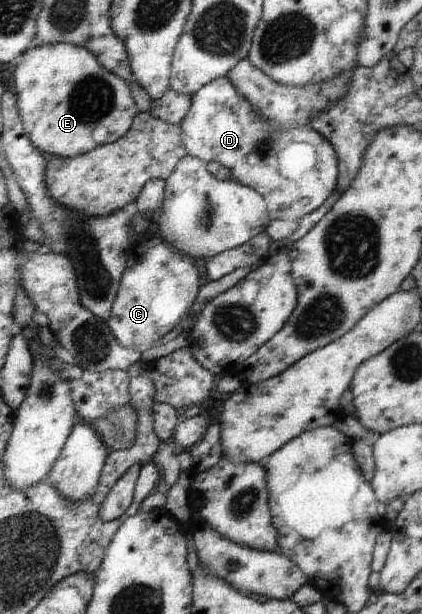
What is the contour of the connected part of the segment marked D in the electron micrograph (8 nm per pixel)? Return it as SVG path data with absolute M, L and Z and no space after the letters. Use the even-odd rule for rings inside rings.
M227 77L213 79L190 95L191 106L180 127L186 154L202 161L221 163L231 171L235 181L256 190L265 200L271 219L299 221L316 211L336 190L338 160L333 145L310 125L275 129L269 126L250 102L239 94Z

